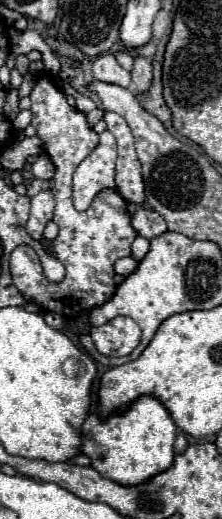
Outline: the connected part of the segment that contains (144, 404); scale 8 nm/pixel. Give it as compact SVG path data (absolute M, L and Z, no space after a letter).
M148 394L130 402L126 410L114 410L106 416L96 412L90 414L84 422L82 452L90 456L92 468L104 478L124 486L134 486L172 466L176 434L178 428L166 406Z

